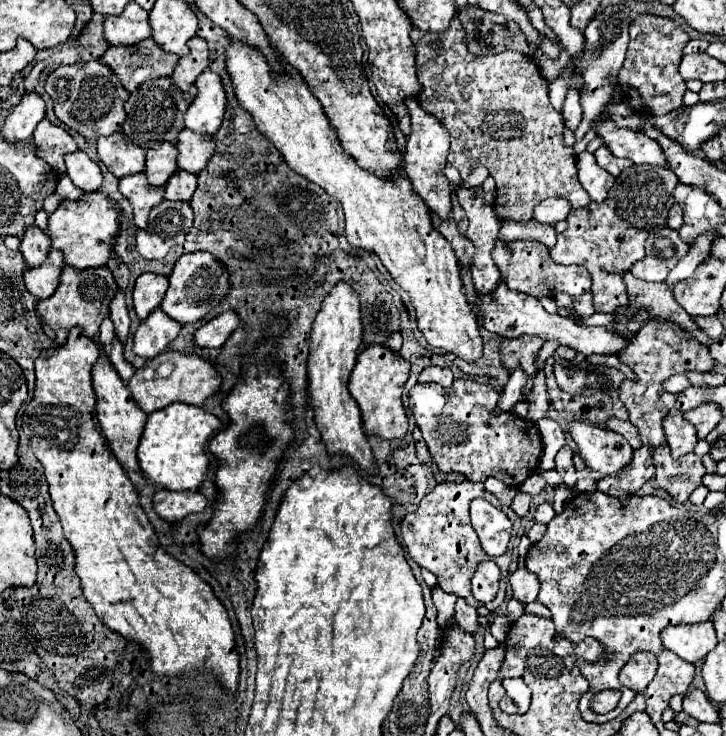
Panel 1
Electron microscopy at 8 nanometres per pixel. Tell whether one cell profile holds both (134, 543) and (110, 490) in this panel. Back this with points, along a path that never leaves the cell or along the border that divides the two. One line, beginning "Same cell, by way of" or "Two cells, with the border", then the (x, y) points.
Same cell, by way of (121, 501)

